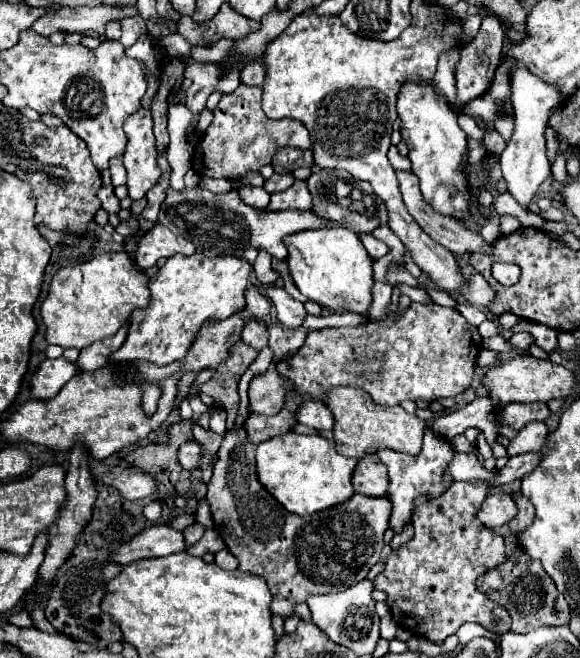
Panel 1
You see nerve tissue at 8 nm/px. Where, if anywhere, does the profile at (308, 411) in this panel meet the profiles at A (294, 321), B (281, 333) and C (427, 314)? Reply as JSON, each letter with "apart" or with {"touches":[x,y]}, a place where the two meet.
{"A":"apart","B":"apart","C":{"touches":[304,403]}}

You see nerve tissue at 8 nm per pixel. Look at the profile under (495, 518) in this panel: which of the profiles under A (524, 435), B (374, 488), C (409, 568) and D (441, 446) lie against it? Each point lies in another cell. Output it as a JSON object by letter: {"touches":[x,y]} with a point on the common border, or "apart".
{"A":"apart","B":"apart","C":{"touches":[479,519]},"D":"apart"}

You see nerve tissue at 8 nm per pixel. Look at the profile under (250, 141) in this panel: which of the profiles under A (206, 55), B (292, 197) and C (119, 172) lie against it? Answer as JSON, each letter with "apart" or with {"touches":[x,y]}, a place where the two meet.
{"A":"apart","B":"apart","C":"apart"}

